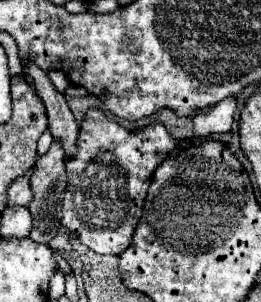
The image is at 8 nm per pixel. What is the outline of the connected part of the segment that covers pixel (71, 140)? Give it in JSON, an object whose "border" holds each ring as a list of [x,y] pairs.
{"border":[[[32,60],[22,62],[22,66],[24,66],[24,74],[28,74],[34,80],[36,92],[46,106],[48,128],[50,128],[52,138],[62,144],[66,158],[76,156],[76,138],[78,138],[80,126],[76,124],[76,120],[64,100],[64,94],[60,94],[54,88],[48,74],[44,70],[40,70],[36,64],[32,64]]]}

